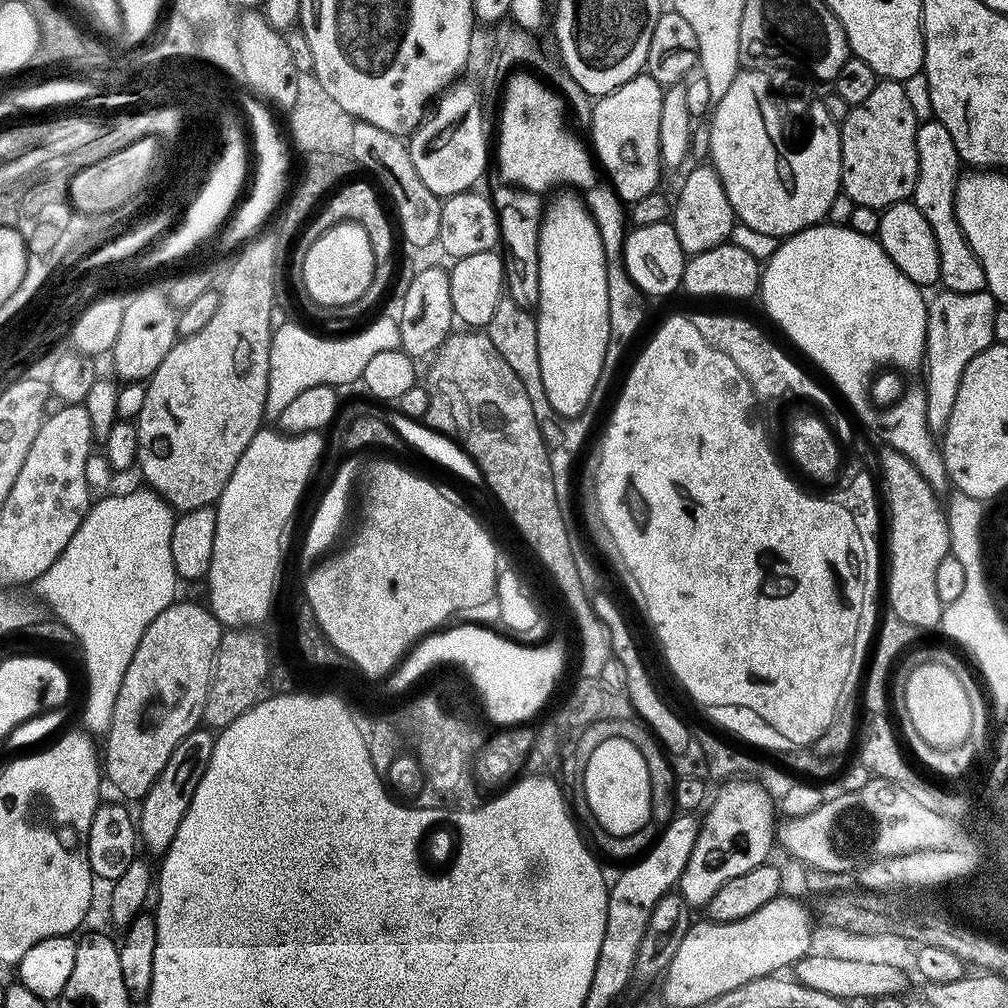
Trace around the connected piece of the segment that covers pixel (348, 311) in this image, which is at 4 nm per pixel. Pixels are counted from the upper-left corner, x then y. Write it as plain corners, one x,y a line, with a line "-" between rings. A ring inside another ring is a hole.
367,179
364,180
356,180
353,184
345,183
343,186
337,187
323,201
322,207
319,209
319,212
321,211
320,217
318,217
319,212
315,217
315,220
317,219
317,229
320,230
332,228
335,224
349,223
362,226
362,230
366,230
366,238
370,238
370,246
374,250
376,269
374,270
372,281
366,290
366,294
362,294
362,298
358,298
352,304
343,304
337,308
327,309
326,315
332,320
337,320
340,324
346,323
347,320
356,320
359,316
366,315
383,298
384,291
387,290
388,283
392,280
392,255
396,252
397,240
397,237
394,235
394,224
390,216
390,221
388,221
388,216
384,213
384,208
380,205
379,198
376,197
377,189
-
344,186
345,188
343,188
-
392,232
394,237
392,237

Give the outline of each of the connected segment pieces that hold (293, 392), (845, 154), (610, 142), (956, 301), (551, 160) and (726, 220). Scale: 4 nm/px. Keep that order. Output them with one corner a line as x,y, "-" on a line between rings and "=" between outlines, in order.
380,316
373,324
368,324
364,328
364,332
356,332
353,336
340,336
337,340
331,340
328,336
315,336
308,328
303,328
300,324
295,322
286,323
281,329
273,331
272,334
272,345
270,346
270,362
268,363
268,397
264,403
265,413
272,418
279,417
282,410
286,410
286,406
290,406
290,402
294,402
294,398
298,398
298,394
302,394
302,390
310,390
310,386
322,386
323,384
330,384
333,386
341,386
340,384
352,384
361,379
366,370
366,365
370,362
370,358
374,358
374,354
382,354
386,350
397,350
400,348
400,325
395,319
392,320
388,316
=
881,79
866,97
866,102
852,105
846,122
840,125
840,187
843,195
852,199
853,205
883,210
909,199
915,193
918,182
917,127
914,109
906,99
906,90
901,81
=
641,74
622,82
618,90
599,97
592,108
592,144
599,167
608,171
607,179
616,195
625,202
644,200
656,188
662,173
660,143
658,142
658,118
662,118
662,98
664,88
653,76
=
940,290
936,297
928,300
928,329
926,330
926,342
924,343
924,359
928,368
928,414
936,418
936,415
947,414
954,404
954,398
958,392
958,386
962,382
962,374
966,366
982,350
986,350
995,341
994,318
998,305
991,292
975,292
974,294
958,294
947,290
=
513,70
503,81
504,101
500,104
500,117
496,120
496,136
494,132
494,166
500,171
499,179
511,184
514,188
524,188
528,192
544,194
554,184
573,184
576,188
587,190
598,182
597,165
591,151
568,129
568,120
564,111
568,104
548,84
543,84
532,72
=
705,164
687,174
678,192
670,223
675,228
681,248
688,256
718,247
731,239
730,234
736,227
736,219
723,181
715,168

